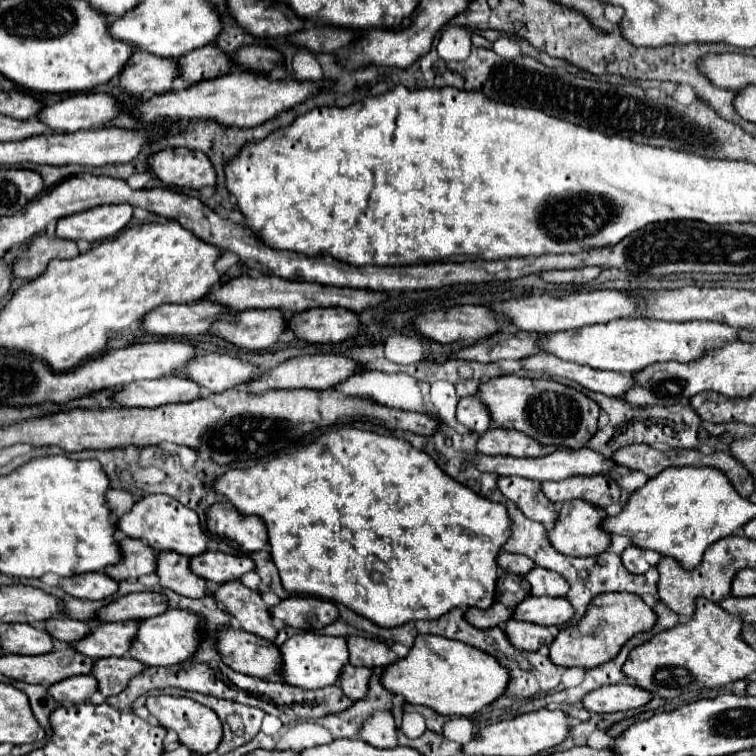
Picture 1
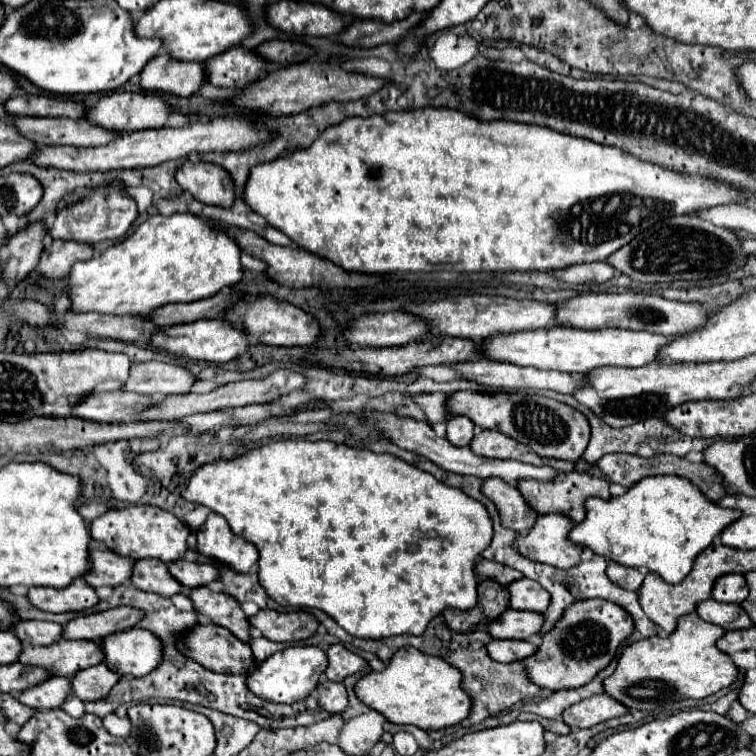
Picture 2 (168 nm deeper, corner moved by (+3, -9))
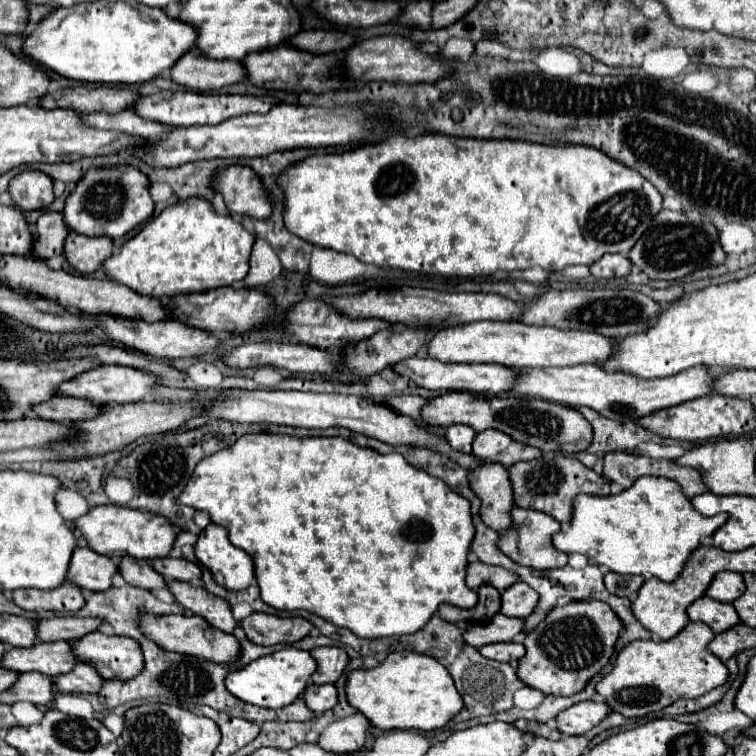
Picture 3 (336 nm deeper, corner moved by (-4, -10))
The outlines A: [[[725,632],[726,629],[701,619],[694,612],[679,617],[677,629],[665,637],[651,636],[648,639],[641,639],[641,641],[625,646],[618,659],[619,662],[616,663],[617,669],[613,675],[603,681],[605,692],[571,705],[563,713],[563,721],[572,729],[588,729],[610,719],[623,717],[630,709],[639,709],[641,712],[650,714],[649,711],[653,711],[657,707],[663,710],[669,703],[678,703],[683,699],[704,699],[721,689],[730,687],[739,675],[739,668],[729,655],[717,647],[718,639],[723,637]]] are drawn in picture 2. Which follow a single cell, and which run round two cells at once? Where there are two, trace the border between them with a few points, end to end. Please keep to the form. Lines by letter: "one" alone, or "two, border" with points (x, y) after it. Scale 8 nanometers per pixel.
A: two, border (604, 692), (617, 701), (629, 709)

